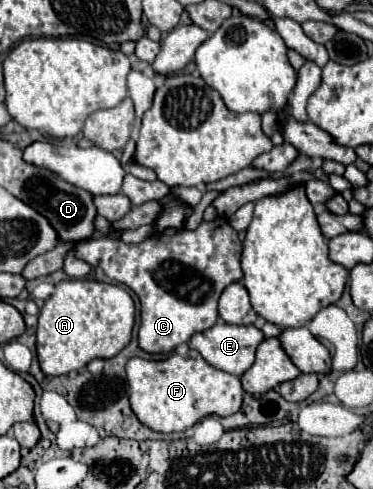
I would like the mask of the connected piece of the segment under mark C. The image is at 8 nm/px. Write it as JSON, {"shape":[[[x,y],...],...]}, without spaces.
{"shape":[[[216,216],[210,222],[202,222],[196,230],[178,230],[178,234],[154,234],[148,240],[140,244],[126,244],[118,238],[100,236],[92,238],[88,242],[82,242],[76,246],[76,256],[86,260],[92,266],[98,266],[110,276],[112,280],[118,280],[120,284],[126,284],[136,292],[140,298],[140,330],[138,330],[138,342],[144,352],[150,354],[168,354],[178,344],[184,344],[192,338],[192,334],[208,330],[218,320],[218,298],[222,290],[234,282],[240,282],[244,272],[240,268],[240,254],[242,254],[242,242],[238,238],[238,232],[230,226],[226,218]]]}

